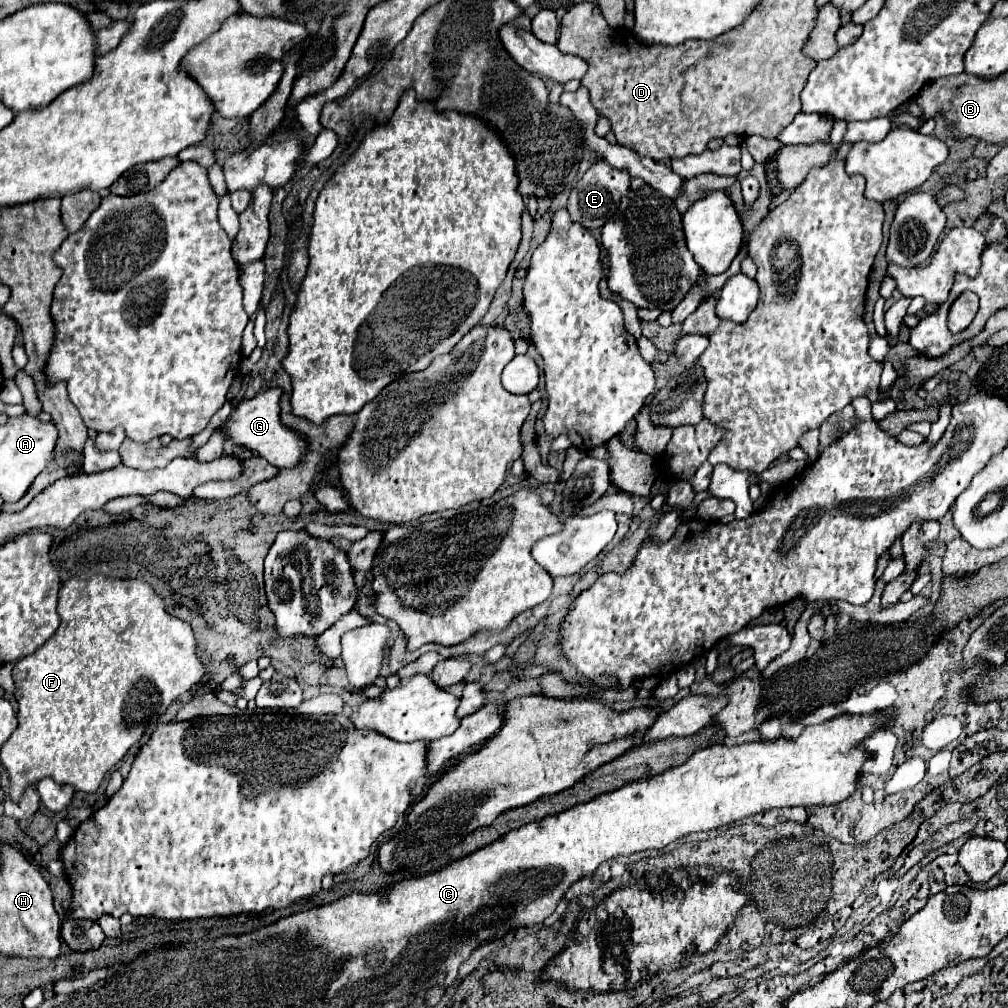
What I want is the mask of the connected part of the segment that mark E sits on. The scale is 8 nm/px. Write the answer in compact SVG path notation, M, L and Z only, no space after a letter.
M604 160L594 162L584 176L578 180L578 184L572 188L568 198L568 212L574 222L584 224L588 230L602 228L602 224L616 212L620 198L630 190L630 174L626 170L610 168L610 164L604 164Z

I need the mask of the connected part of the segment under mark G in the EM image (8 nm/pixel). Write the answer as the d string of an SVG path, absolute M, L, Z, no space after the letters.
M266 388L258 396L254 396L250 400L242 400L234 408L230 418L220 426L220 430L236 446L256 452L258 456L266 458L276 468L294 468L306 452L306 440L302 440L300 434L296 434L294 430L288 430L280 422L280 406L278 406L280 396L282 396L280 388Z

